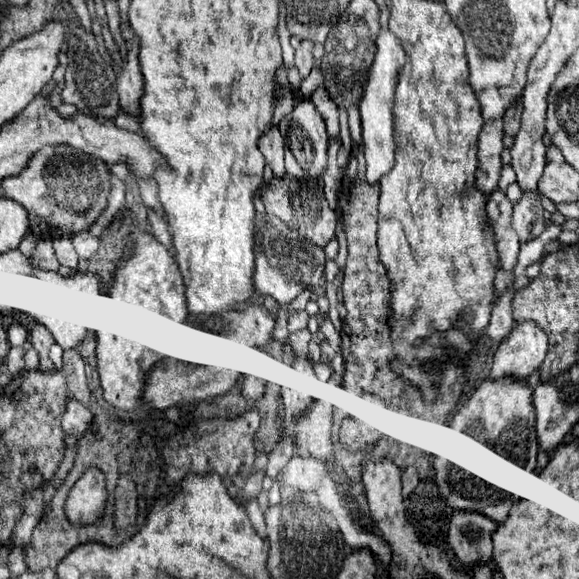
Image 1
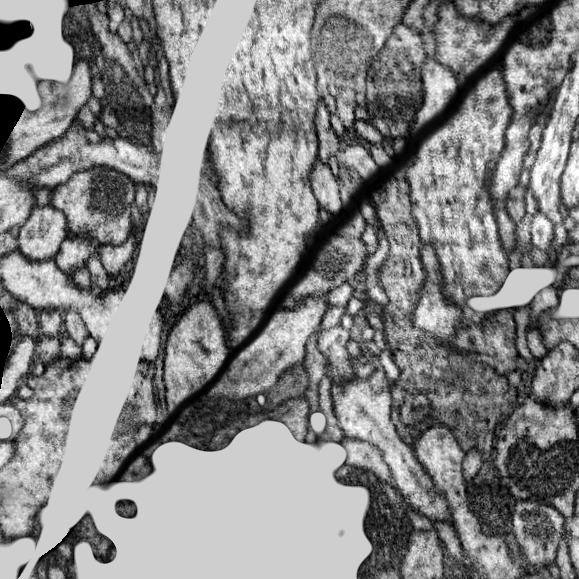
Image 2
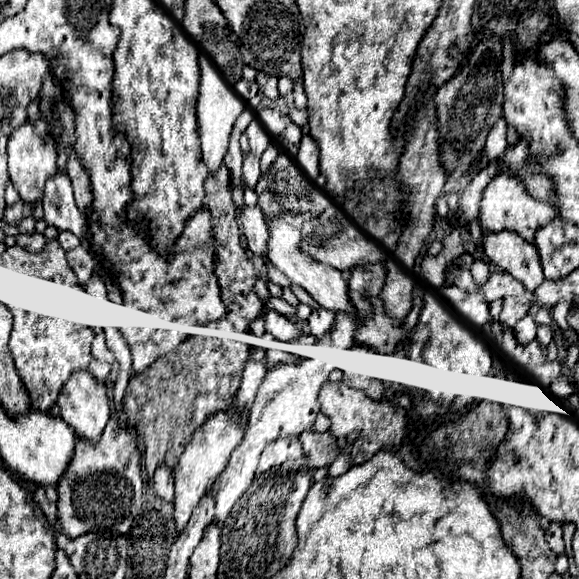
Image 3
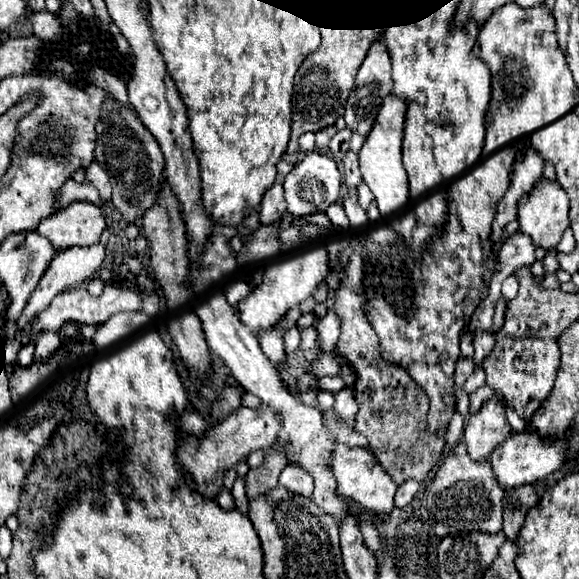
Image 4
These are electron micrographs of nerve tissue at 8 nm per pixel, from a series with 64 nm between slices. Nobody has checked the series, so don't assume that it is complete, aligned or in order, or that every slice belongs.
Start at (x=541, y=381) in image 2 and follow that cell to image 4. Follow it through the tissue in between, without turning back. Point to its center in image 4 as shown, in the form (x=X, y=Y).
(x=483, y=432)

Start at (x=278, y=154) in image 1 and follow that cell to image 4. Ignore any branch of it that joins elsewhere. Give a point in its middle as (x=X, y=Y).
(x=273, y=208)

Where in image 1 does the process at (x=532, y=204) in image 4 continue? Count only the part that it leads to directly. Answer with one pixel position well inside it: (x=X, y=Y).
(x=561, y=183)

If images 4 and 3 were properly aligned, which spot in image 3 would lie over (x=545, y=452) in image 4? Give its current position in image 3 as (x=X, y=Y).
(x=23, y=443)

